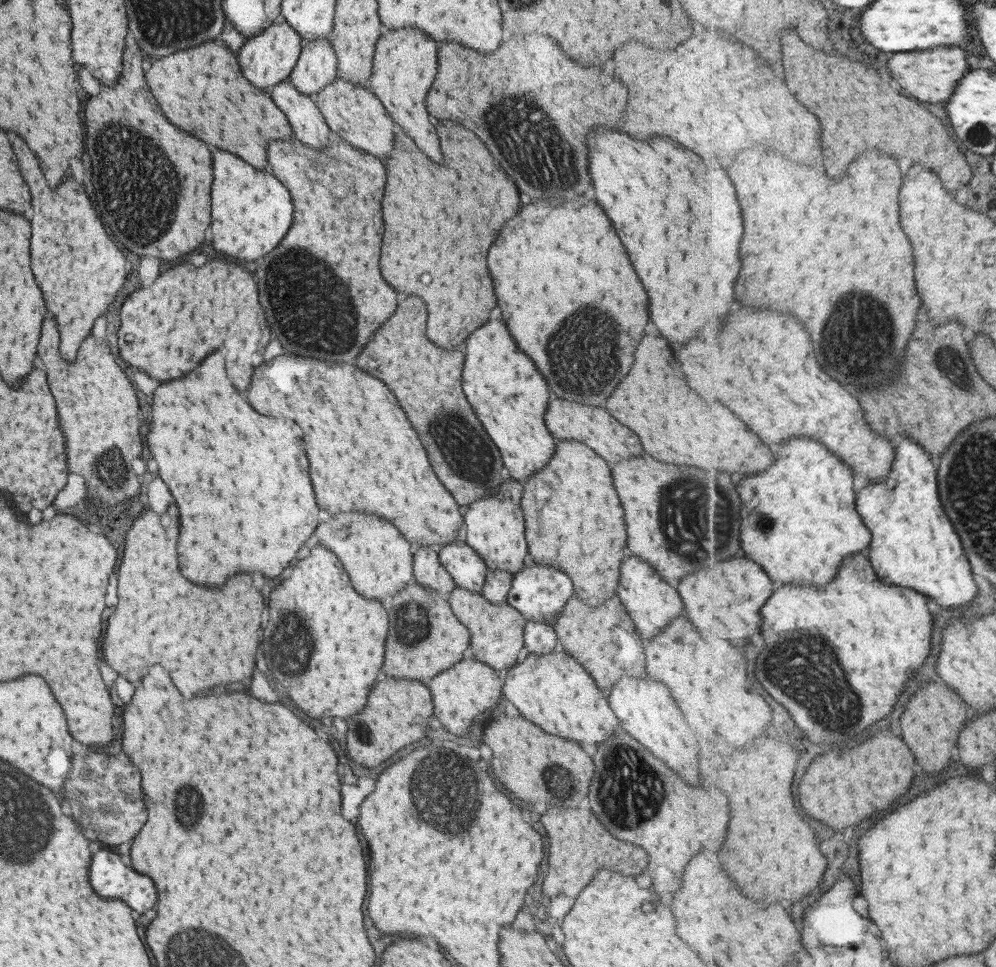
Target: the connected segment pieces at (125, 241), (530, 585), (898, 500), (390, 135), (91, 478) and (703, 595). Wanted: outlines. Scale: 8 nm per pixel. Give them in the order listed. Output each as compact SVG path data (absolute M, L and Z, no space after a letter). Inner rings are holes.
M134 52L124 54L124 70L122 69L122 76L116 86L102 86L100 94L88 100L84 114L86 152L92 162L92 182L96 196L94 206L98 214L104 214L100 220L110 228L112 236L134 254L154 256L166 262L178 262L182 256L202 246L204 230L210 226L212 154L204 142L188 136L182 130L176 130L176 126L164 118L158 102L144 82L140 52L138 58Z
M527 558L524 568L518 574L514 574L507 603L518 609L526 621L555 625L562 608L566 606L566 602L570 600L572 594L574 594L572 582L564 572L560 572L556 568L548 568L548 566L538 566L530 558Z
M906 438L897 448L892 474L882 482L870 482L859 494L859 511L874 538L869 554L882 582L914 588L954 610L977 600L980 586L972 572L960 534L948 518L938 484L938 466L914 440Z
M338 71L338 77L324 90L316 92L316 95L314 95L312 99L323 114L332 134L337 134L342 140L346 140L350 146L360 148L360 150L366 150L366 152L370 152L372 156L380 158L380 160L382 160L382 158L390 158L392 144L394 144L394 130L392 130L392 128L394 128L394 122L392 122L392 118L386 114L384 106L380 104L380 99L378 97L374 98L374 94L372 94L368 88L364 88L364 85L352 84L343 78L339 78Z
M48 316L42 326L38 356L46 366L48 384L58 404L58 422L66 438L68 470L72 474L86 476L88 496L92 498L90 502L96 502L96 506L118 506L136 496L140 492L140 484L134 486L134 492L124 492L124 488L120 486L132 486L138 480L138 474L134 474L132 470L132 462L142 454L142 442L138 434L140 402L136 400L136 390L132 388L128 376L122 372L122 367L116 364L114 356L110 354L108 344L98 346L92 336L87 336L78 350L76 362L68 364L58 354L56 322L52 316Z
M734 558L730 562L722 562L720 566L710 564L704 570L684 576L684 580L676 590L680 592L679 596L682 598L683 609L686 608L687 619L704 638L718 636L744 646L750 642L750 636L762 632L760 630L764 624L762 608L774 596L774 586L776 584L772 582L770 574L760 564L756 564L750 558ZM724 578L730 578L734 582L726 582Z

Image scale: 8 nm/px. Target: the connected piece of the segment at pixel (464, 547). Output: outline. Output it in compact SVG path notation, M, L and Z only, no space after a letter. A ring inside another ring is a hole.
M463 535L444 546L439 556L442 566L457 586L472 593L482 592L489 568L478 553L468 546Z

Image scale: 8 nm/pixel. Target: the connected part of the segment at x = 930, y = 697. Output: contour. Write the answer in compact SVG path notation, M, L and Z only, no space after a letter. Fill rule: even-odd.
M948 683L928 684L912 698L912 702L908 704L908 712L902 718L904 734L926 772L940 776L952 764L954 748L958 746L960 734L968 722L968 710L970 706L962 700L962 695L954 692Z

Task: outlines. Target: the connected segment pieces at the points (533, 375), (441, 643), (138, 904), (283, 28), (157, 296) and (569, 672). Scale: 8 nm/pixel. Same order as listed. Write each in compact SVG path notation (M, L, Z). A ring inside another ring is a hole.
M490 318L488 326L472 332L466 340L466 348L468 354L462 374L464 394L466 398L470 396L470 406L474 408L478 420L492 442L500 448L510 476L516 480L526 480L542 470L556 450L556 442L544 426L550 390L534 362L518 350L502 318Z
M414 581L408 583L400 593L394 595L392 604L392 612L390 612L390 632L388 632L388 640L386 640L386 660L384 660L384 672L392 678L410 678L410 680L419 680L423 684L429 683L438 672L442 672L444 668L454 666L456 662L460 662L468 653L471 642L471 636L468 628L462 624L456 615L452 612L447 598L440 593L436 593L434 589L428 589ZM404 654L404 660L408 660L408 664L412 668L400 668L400 658Z
M101 848L92 856L90 884L102 898L118 898L140 914L154 908L154 882L124 865L120 856Z
M279 17L277 22L260 34L246 38L240 50L240 56L238 56L244 78L248 78L256 88L264 88L271 94L273 86L287 80L292 70L295 69L301 53L301 45L300 35L290 28L285 18Z
M210 260L204 268L196 268L188 262L184 264L178 264L176 268L168 270L166 274L162 274L150 288L138 288L134 294L130 294L130 298L126 298L124 306L120 308L122 312L122 328L118 330L118 348L120 348L120 356L124 362L128 362L130 366L146 372L150 378L154 378L156 382L166 382L166 380L172 380L172 378L180 378L180 376L186 376L190 374L198 364L200 360L204 360L208 354L206 352L212 352L212 350L220 350L222 354L258 354L258 366L264 362L264 350L270 342L270 328L266 326L266 320L264 320L264 312L262 312L262 306L258 302L258 288L256 288L256 282L254 278L240 266L236 264L230 264L230 262L222 262L222 260Z
M559 646L548 654L524 653L519 662L504 674L504 696L520 710L524 718L548 734L598 746L612 738L620 722L610 710L604 694L592 682L590 674L573 656L558 650L562 648Z

